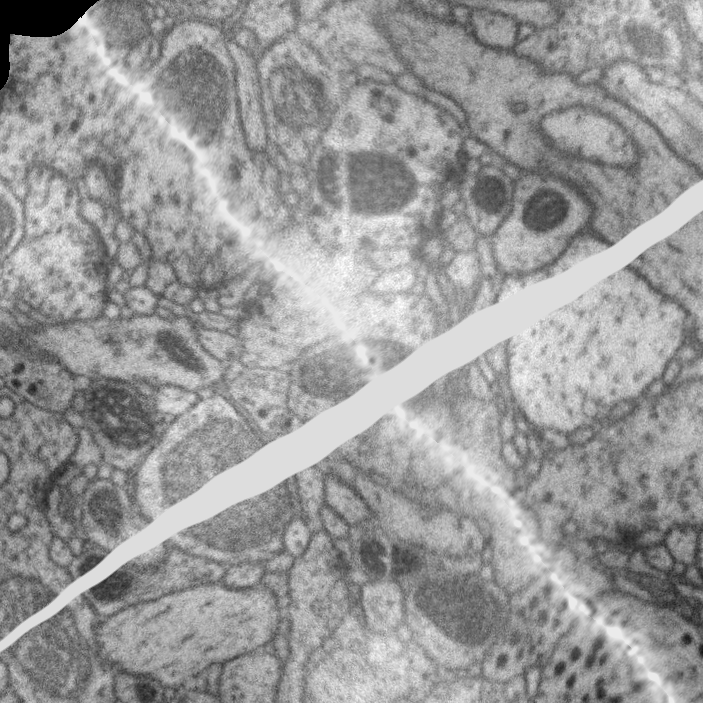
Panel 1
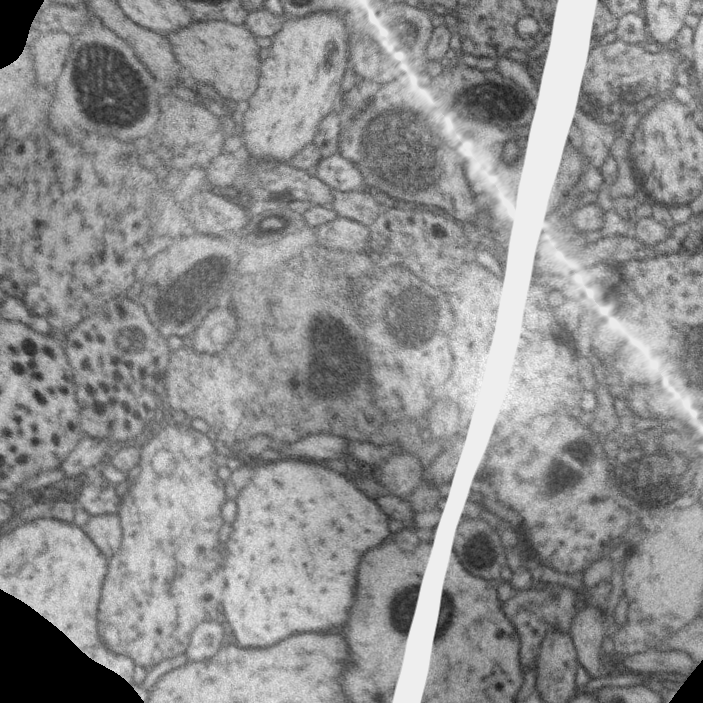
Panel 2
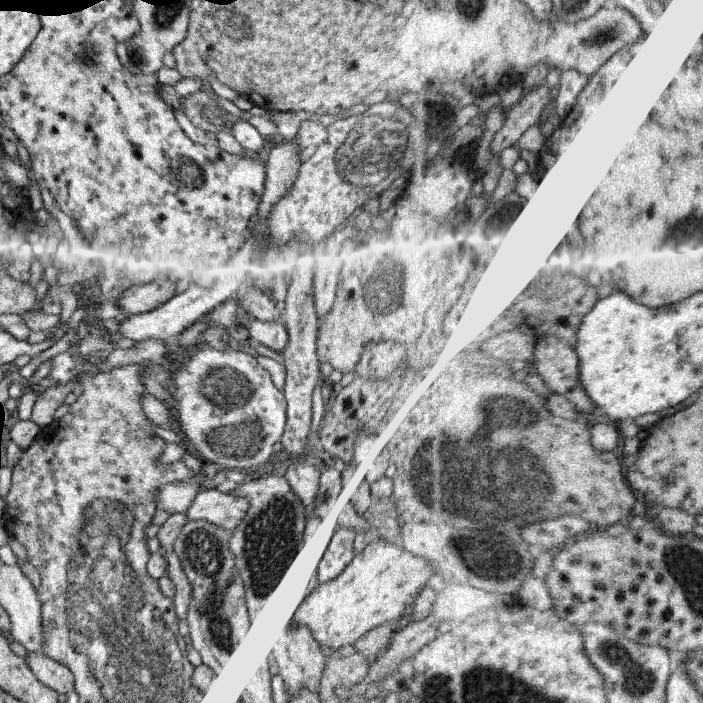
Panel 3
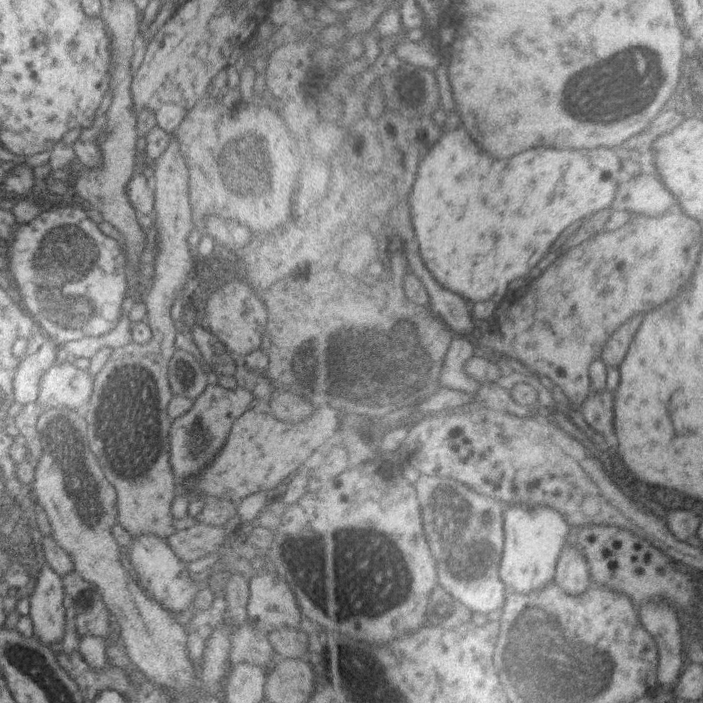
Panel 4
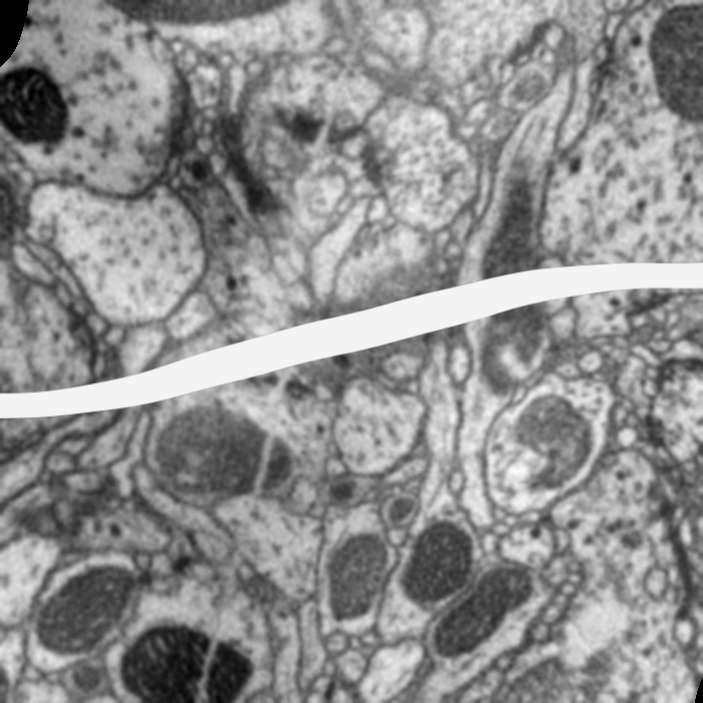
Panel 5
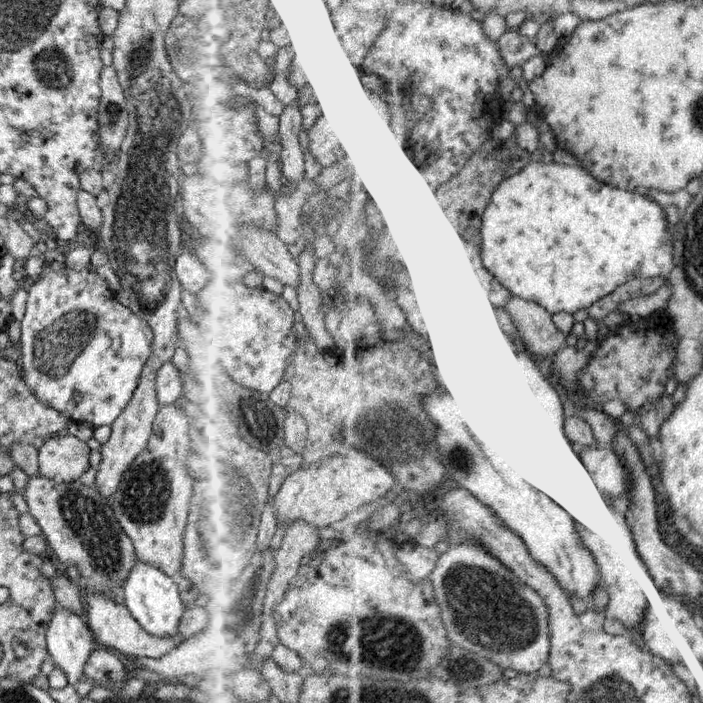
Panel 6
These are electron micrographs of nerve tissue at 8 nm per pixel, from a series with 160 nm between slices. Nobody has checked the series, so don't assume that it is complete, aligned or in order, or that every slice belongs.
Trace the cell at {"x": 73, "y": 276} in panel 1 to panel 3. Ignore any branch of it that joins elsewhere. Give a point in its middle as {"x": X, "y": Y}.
{"x": 140, "y": 299}

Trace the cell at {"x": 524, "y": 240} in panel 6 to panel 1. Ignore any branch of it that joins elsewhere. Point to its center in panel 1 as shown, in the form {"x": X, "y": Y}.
{"x": 565, "y": 363}

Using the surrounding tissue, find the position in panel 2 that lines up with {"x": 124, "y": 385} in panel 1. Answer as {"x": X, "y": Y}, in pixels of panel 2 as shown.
{"x": 495, "y": 128}

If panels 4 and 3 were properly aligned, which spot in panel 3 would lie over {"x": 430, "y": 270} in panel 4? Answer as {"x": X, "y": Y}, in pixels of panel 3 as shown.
{"x": 576, "y": 377}

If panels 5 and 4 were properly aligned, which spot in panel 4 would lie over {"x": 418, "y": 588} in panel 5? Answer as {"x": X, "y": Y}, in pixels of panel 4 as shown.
{"x": 132, "y": 451}

